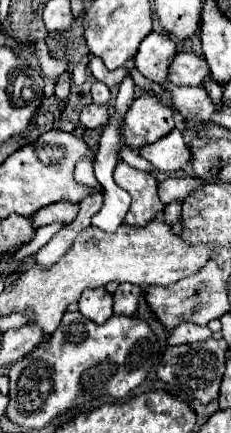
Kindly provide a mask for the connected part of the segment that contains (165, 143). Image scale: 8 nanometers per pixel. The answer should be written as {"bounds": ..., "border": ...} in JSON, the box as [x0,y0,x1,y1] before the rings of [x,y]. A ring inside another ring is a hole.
{"bounds":[140,128,192,172],"border":[[[174,128],[170,134],[166,134],[164,138],[160,138],[158,142],[152,142],[150,146],[142,146],[140,154],[160,172],[178,172],[182,170],[192,154],[190,148],[182,136],[182,132],[178,128]]]}

